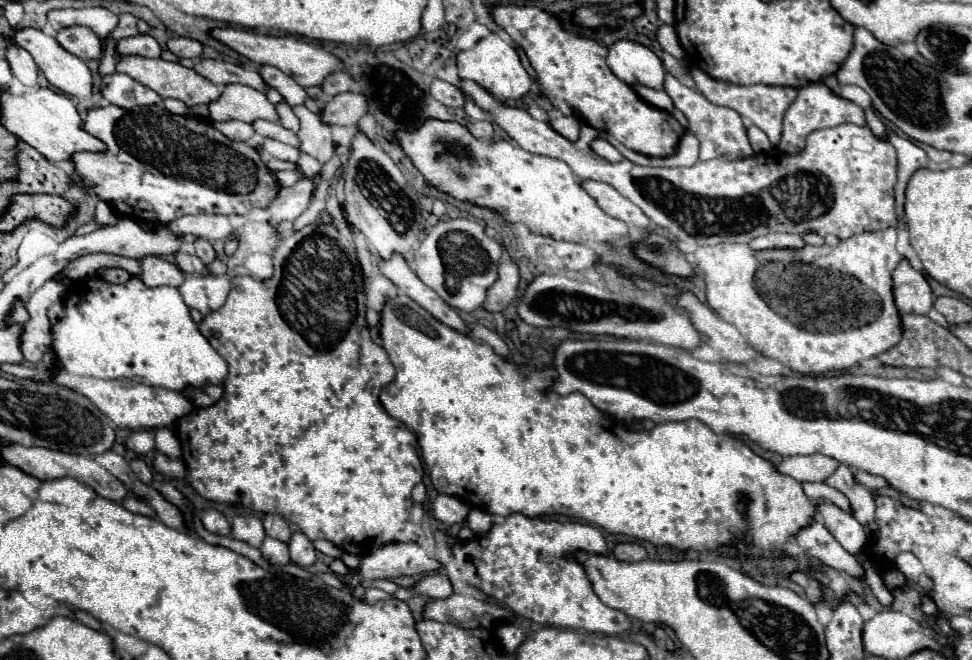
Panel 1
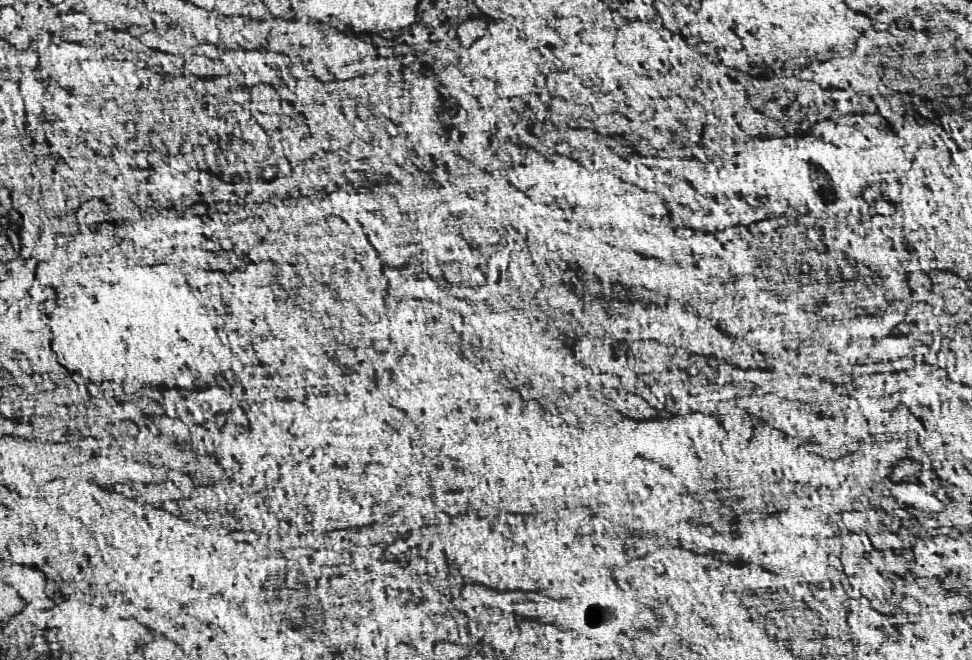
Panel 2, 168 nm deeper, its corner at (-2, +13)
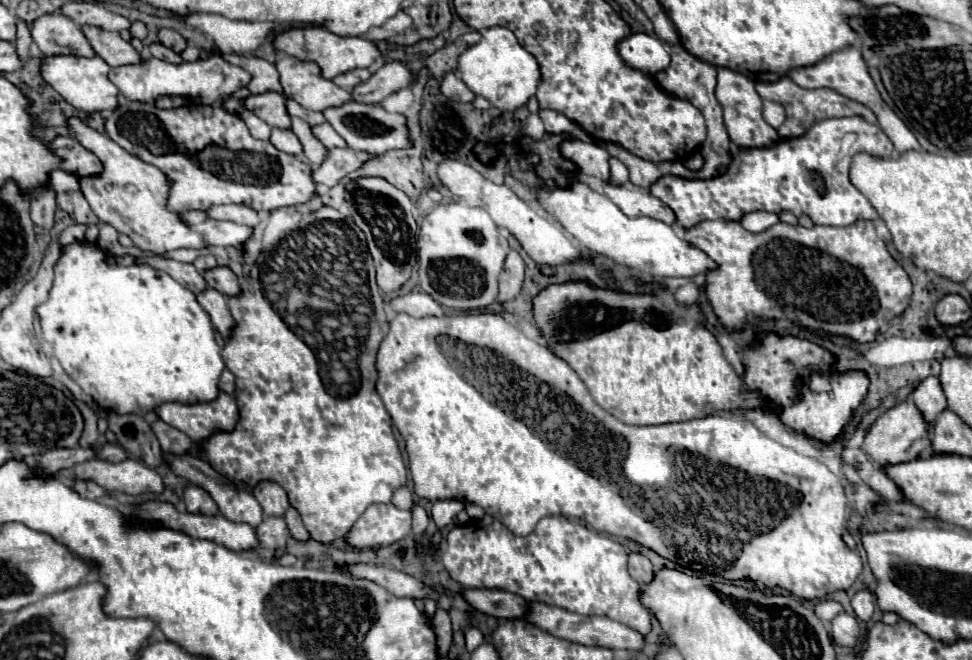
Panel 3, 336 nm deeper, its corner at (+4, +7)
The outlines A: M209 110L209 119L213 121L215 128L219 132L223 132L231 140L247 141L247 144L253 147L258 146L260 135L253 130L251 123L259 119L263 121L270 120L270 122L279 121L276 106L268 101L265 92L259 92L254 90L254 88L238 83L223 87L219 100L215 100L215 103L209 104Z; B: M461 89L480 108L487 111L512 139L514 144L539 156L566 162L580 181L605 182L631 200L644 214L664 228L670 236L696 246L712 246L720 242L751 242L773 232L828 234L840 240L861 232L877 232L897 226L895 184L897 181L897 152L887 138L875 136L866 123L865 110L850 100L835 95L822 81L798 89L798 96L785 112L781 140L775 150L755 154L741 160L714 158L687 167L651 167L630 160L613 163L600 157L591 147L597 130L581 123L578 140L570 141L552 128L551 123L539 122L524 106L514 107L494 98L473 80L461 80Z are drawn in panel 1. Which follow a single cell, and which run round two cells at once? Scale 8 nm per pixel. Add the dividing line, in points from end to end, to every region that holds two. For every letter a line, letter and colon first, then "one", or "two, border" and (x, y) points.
A: two, border (250, 123), (239, 119), (228, 119), (226, 121), (217, 121), (214, 124)
B: two, border (866, 125), (846, 122), (815, 129), (805, 138), (799, 151), (784, 153), (775, 150)

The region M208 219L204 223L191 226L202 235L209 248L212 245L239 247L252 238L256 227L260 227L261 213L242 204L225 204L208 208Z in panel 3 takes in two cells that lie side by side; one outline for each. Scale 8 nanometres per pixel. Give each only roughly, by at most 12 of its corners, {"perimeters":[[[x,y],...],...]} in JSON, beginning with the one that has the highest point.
{"perimeters":[[[242,204],[208,208],[207,216],[260,227],[261,213]],[[210,218],[191,226],[209,248],[244,245],[253,227]]]}

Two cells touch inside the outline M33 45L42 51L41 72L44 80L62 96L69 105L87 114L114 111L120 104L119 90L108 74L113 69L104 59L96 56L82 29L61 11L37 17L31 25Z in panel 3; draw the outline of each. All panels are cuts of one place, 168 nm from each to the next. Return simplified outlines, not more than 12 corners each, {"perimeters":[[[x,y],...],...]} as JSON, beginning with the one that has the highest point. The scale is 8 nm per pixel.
{"perimeters":[[[61,11],[37,17],[42,57],[96,56],[82,29]],[[42,57],[44,80],[87,114],[114,111],[101,57]]]}

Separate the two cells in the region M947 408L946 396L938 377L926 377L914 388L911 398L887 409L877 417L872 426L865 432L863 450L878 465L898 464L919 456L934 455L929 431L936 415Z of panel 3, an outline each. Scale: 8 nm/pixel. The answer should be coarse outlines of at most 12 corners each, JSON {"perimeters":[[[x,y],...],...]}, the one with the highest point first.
{"perimeters":[[[926,377],[914,388],[916,403],[928,423],[947,408],[938,377]],[[909,399],[887,409],[862,448],[880,466],[934,455],[931,423]]]}

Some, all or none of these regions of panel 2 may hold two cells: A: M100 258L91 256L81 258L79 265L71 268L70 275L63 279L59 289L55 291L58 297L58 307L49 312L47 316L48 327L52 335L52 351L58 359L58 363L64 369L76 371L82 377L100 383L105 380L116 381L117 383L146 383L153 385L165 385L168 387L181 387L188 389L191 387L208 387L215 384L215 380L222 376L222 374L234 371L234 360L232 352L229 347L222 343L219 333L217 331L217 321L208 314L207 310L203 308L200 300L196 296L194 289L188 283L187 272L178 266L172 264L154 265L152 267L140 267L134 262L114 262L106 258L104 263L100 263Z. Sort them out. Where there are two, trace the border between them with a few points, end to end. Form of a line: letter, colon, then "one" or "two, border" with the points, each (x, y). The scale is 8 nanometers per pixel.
A: one

